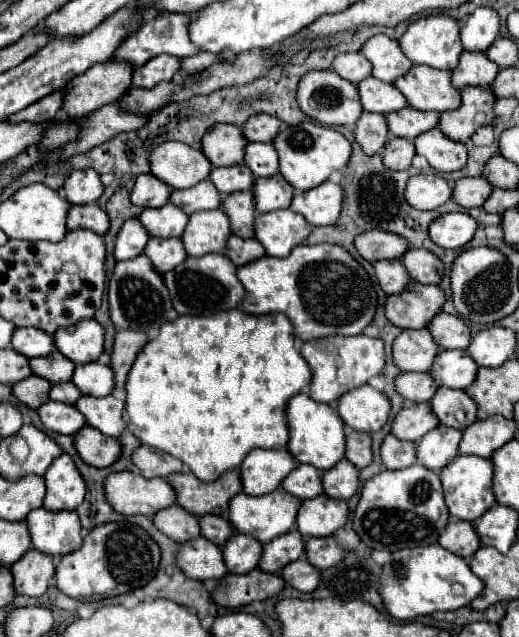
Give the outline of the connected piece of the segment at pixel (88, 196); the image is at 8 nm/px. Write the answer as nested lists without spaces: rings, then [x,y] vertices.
[[[82,169],[72,171],[68,179],[62,185],[64,199],[72,205],[76,203],[96,203],[96,199],[102,195],[104,185],[100,183],[100,177],[94,169]]]

